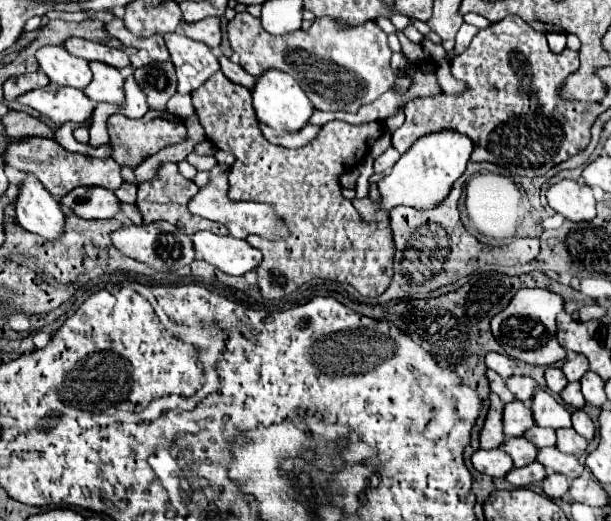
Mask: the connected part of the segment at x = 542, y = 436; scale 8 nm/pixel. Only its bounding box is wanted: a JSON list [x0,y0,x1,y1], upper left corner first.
[525,427,557,449]

